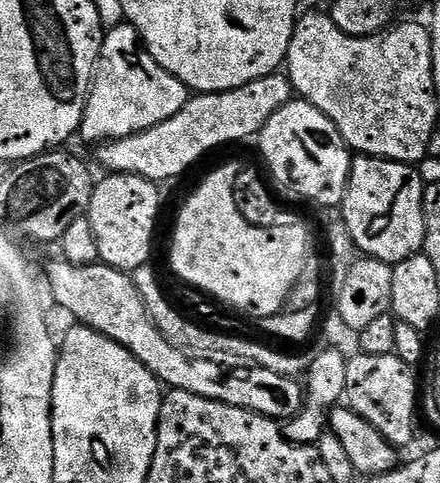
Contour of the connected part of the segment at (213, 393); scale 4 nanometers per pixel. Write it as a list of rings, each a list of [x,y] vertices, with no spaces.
[[[56,259],[47,269],[47,285],[51,288],[52,299],[69,316],[75,317],[71,319],[128,349],[168,390],[180,389],[205,399],[229,403],[229,407],[241,407],[259,417],[268,417],[280,423],[290,421],[301,410],[305,389],[294,376],[286,377],[248,364],[236,364],[233,369],[226,369],[210,356],[192,355],[185,349],[171,345],[151,321],[134,280],[122,269],[102,263],[74,265]]]

